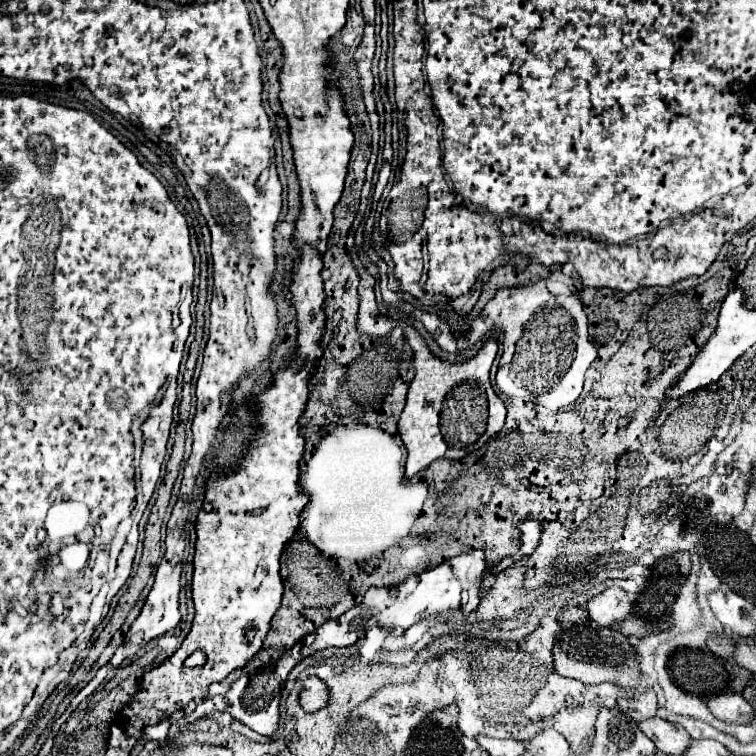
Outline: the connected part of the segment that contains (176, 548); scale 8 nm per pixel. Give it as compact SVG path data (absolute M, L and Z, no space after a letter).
M167 533L167 539L165 539L165 557L163 561L159 563L157 567L157 573L155 573L155 583L145 599L145 605L141 609L141 615L131 623L127 635L123 641L123 645L119 646L113 657L109 660L109 663L101 667L98 670L93 679L78 693L76 702L80 702L82 695L89 693L91 695L105 680L114 668L118 668L125 659L132 657L136 654L141 647L145 647L151 639L155 637L161 637L165 635L167 631L173 631L177 627L177 623L181 621L181 613L179 613L179 577L181 577L181 567L183 567L183 553L181 549L185 549L185 541L181 541L181 537L177 537L177 533Z

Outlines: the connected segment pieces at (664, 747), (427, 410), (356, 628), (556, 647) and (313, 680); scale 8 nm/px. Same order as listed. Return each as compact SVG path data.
M651 717L637 723L639 729L655 743L657 751L663 751L667 755L683 755L689 747L689 733L671 721L665 721L661 717Z
M361 273L361 285L359 285L361 307L359 307L357 329L365 335L385 335L399 326L415 353L415 379L407 393L407 405L399 417L399 435L407 447L405 475L413 477L439 457L461 459L463 455L483 447L493 435L497 435L503 429L507 407L497 397L489 381L489 369L497 355L497 341L493 339L485 341L481 351L469 361L447 363L431 353L425 339L411 323L379 315L373 287L375 277L369 273Z
M523 519L523 521L519 521L517 529L519 529L519 541L521 541L519 551L509 555L509 557L503 557L493 567L487 567L485 551L483 549L475 549L475 551L451 557L451 559L443 561L441 565L437 565L435 569L425 569L421 575L411 575L409 579L405 579L395 589L395 595L393 595L393 589L389 589L389 587L385 587L385 589L373 589L371 587L365 593L365 597L363 597L363 601L359 605L355 605L353 609L349 609L347 613L343 613L337 619L339 623L323 623L315 631L313 643L309 647L305 647L305 653L303 653L303 645L301 643L297 643L293 649L285 651L281 655L281 659L275 663L275 667L277 667L275 675L279 675L281 681L287 681L287 675L289 675L291 667L297 665L301 659L305 659L307 655L311 655L315 651L321 651L321 649L327 649L327 647L349 647L349 645L353 645L359 639L359 633L365 633L365 631L369 631L375 625L389 627L389 629L393 629L393 627L407 629L413 623L419 623L419 621L423 621L429 615L439 615L439 613L449 611L449 609L461 609L465 613L473 611L479 605L479 593L483 589L481 581L485 577L485 571L491 573L491 575L497 575L497 573L505 571L507 567L511 567L513 563L517 563L521 557L531 555L537 549L537 545L539 545L539 537L543 533L543 521L541 519Z
M589 619L581 623L563 623L563 629L555 635L553 643L553 667L563 677L573 677L583 683L615 681L625 689L635 689L641 679L639 665L633 659L633 647L627 637L619 631L593 625Z
M307 677L303 681L303 689L299 691L299 703L307 713L319 711L321 707L325 707L329 701L329 691L327 685L319 679L319 677Z

